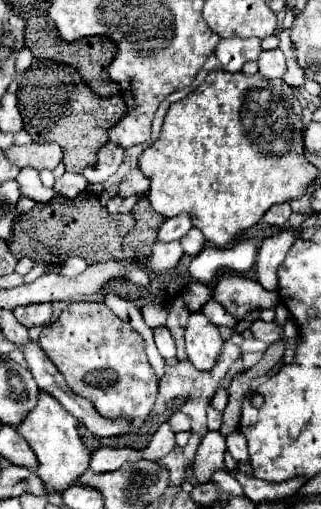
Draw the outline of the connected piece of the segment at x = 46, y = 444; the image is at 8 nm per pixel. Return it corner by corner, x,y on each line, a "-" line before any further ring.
40,392
36,408
18,426
18,432
26,438
38,458
36,474
44,482
48,492
64,492
66,488
76,484
76,480
90,468
92,452
84,446
76,424
76,418
66,412
58,400
52,400
52,396
44,396
44,392

